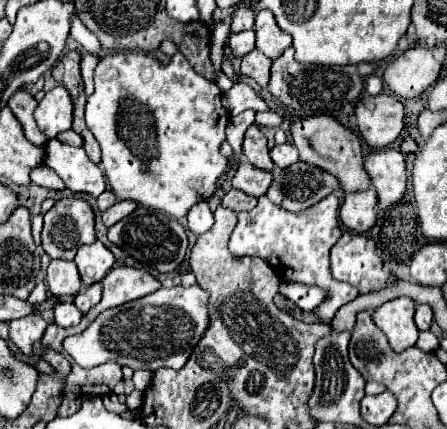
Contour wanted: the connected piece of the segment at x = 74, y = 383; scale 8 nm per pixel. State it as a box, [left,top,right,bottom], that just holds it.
[64,359,122,397]

